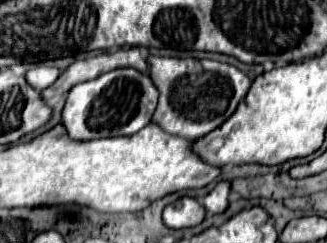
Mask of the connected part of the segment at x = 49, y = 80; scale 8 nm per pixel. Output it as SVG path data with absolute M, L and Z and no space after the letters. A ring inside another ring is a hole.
M41 61L41 63L31 65L29 71L27 71L27 75L25 75L25 79L27 79L27 83L31 87L35 87L37 91L41 91L41 89L53 85L59 75L61 75L61 71L57 67L46 66L45 61Z

